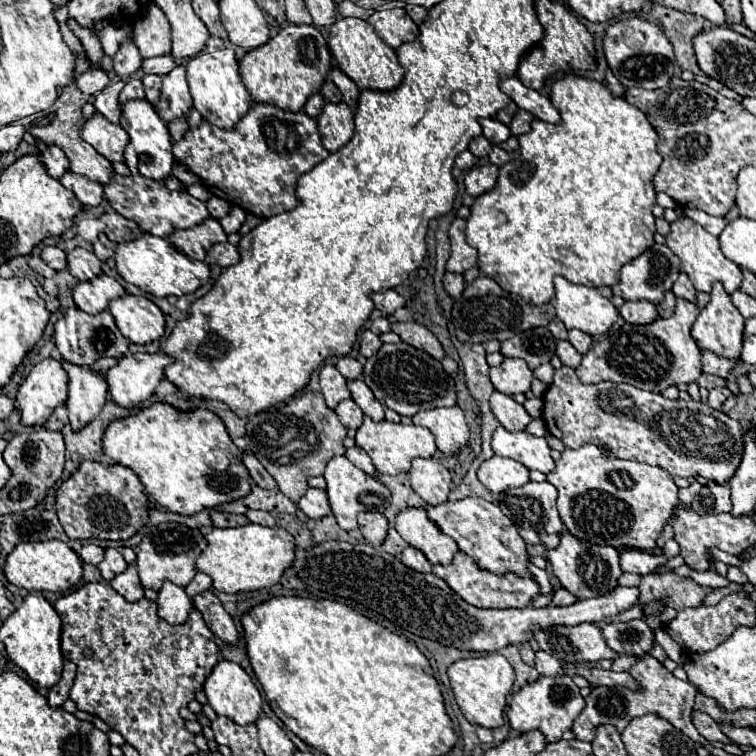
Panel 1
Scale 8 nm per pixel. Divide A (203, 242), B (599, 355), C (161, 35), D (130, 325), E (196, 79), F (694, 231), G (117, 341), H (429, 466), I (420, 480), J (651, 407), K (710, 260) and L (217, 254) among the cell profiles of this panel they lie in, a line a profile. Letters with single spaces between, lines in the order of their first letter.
A
B
C
D
E
F K
G
H I
J
L

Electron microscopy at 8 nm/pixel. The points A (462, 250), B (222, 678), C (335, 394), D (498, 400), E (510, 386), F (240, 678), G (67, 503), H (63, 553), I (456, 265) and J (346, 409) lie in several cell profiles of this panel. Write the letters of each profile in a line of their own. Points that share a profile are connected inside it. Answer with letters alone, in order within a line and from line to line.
A I
B F
C
D
E
G
H
J

